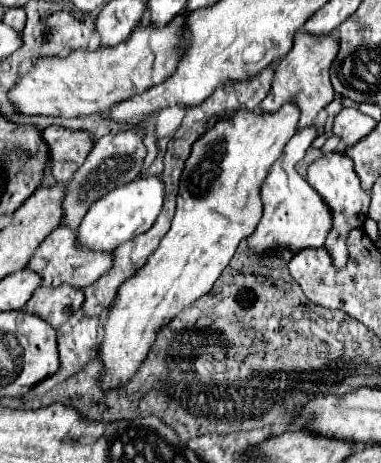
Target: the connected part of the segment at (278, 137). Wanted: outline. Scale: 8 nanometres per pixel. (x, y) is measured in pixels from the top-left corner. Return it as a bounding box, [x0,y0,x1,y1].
[100,103,300,389]

